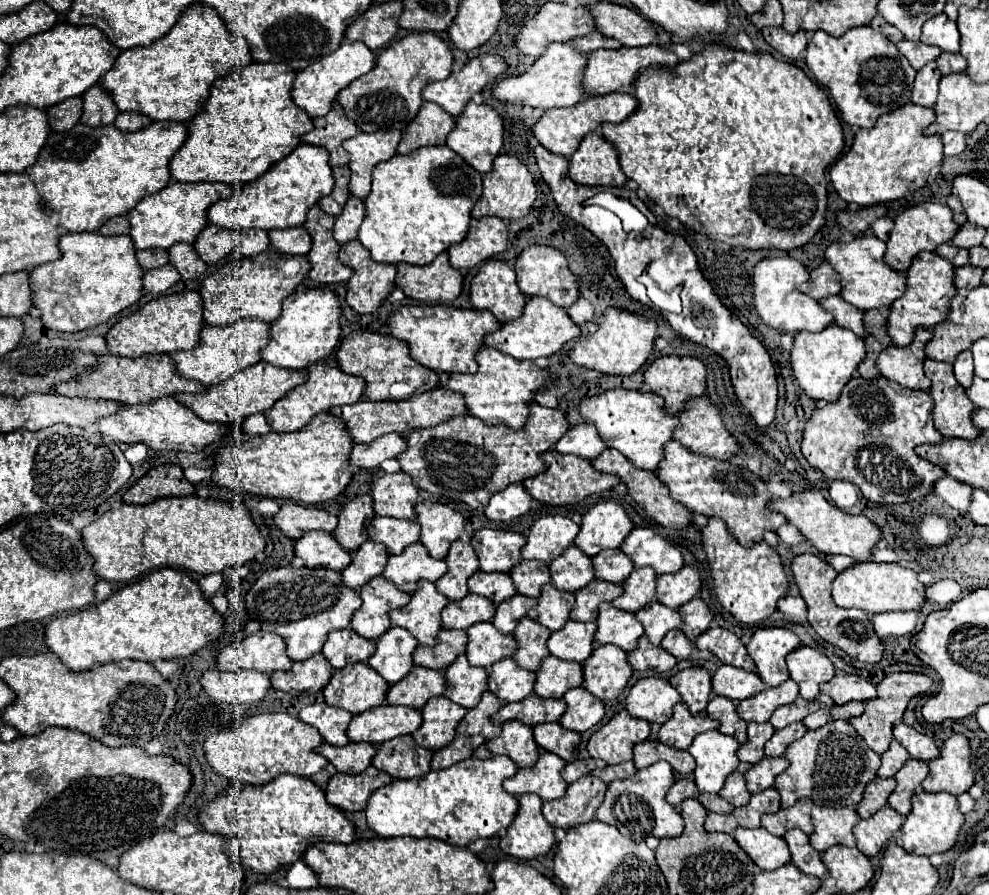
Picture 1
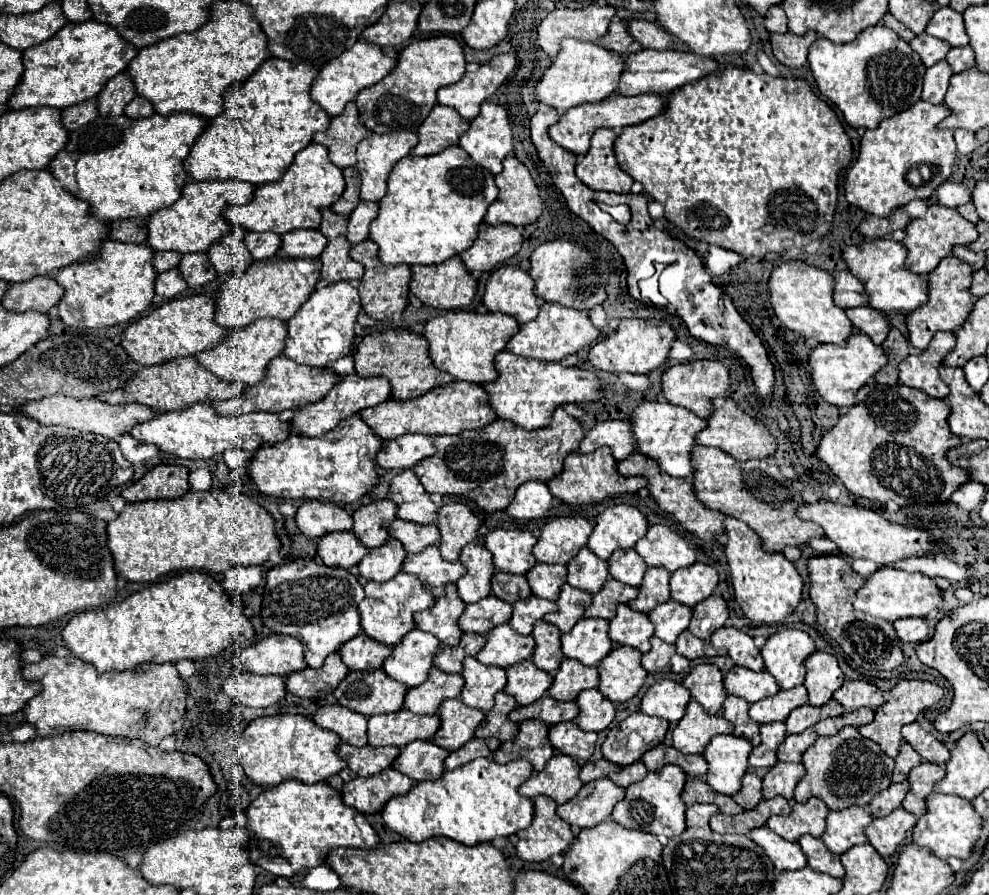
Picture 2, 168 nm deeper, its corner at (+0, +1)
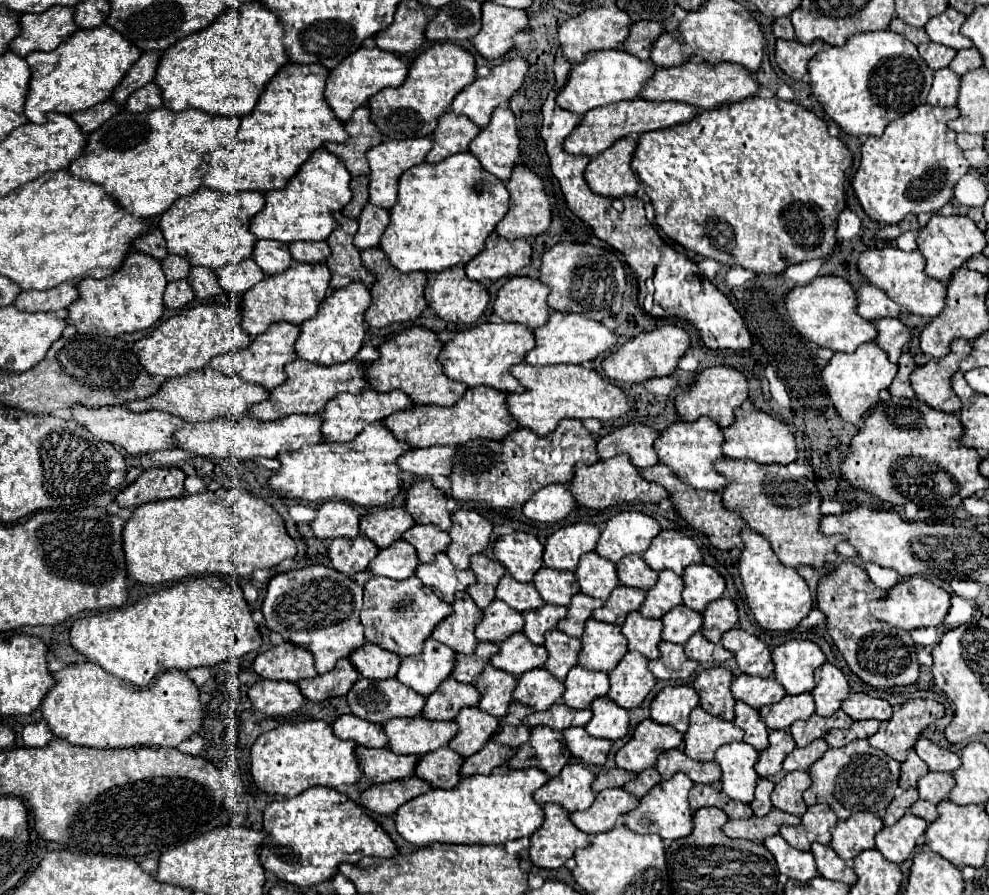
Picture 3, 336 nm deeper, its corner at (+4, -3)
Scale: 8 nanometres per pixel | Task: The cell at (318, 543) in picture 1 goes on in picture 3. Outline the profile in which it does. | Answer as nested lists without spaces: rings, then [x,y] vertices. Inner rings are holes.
[[[334,538],[328,546],[328,558],[332,568],[352,578],[356,572],[366,570],[368,562],[378,554],[378,548],[366,538]]]

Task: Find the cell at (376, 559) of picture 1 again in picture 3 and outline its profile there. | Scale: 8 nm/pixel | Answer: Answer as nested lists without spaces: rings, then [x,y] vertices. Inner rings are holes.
[[[396,540],[394,544],[378,552],[378,556],[368,564],[368,572],[372,576],[388,576],[392,580],[402,580],[412,576],[416,566],[418,558],[414,546],[404,540]]]

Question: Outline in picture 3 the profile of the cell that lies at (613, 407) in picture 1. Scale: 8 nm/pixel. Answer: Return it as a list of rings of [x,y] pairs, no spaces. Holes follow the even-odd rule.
[[[702,416],[694,422],[684,422],[678,420],[670,424],[666,430],[660,432],[658,440],[654,442],[654,450],[658,452],[658,458],[662,464],[666,464],[682,482],[690,484],[692,488],[702,488],[702,490],[722,490],[726,486],[726,480],[716,474],[714,470],[714,460],[722,458],[722,432],[716,422],[710,418]]]

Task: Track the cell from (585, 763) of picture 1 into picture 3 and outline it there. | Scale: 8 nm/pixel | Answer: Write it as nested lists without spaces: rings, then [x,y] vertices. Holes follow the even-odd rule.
[[[620,768],[602,770],[602,772],[598,772],[592,788],[594,788],[594,792],[600,792],[604,788],[618,788],[618,786],[624,786],[626,782],[630,782],[634,776],[636,776],[634,772],[626,772],[626,770],[620,770]]]

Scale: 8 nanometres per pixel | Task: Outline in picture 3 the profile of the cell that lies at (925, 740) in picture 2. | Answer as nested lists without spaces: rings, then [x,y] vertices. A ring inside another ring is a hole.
[[[920,736],[920,738],[916,740],[914,750],[916,750],[918,756],[928,764],[928,768],[934,770],[934,772],[954,772],[954,770],[962,764],[960,758],[958,758],[954,752],[944,750],[944,748],[932,744],[932,742],[930,742],[928,738],[924,738],[924,736]]]

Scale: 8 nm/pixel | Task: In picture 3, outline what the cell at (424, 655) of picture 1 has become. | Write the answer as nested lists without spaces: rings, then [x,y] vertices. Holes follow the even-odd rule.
[[[478,642],[478,648],[474,650],[474,654],[470,656],[462,656],[456,654],[456,664],[454,664],[454,672],[450,674],[454,680],[458,682],[466,682],[472,684],[476,680],[476,676],[482,672],[482,668],[488,664],[490,656],[498,652],[498,644],[490,644],[490,642]]]

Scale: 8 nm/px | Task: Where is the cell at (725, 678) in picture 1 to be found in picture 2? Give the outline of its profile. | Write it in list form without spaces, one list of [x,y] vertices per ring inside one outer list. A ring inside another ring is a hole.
[[[734,666],[726,676],[724,676],[724,684],[726,684],[726,692],[740,696],[744,700],[748,700],[750,704],[774,696],[780,686],[776,684],[774,676],[770,676],[770,672],[762,670],[762,672],[754,672],[750,668],[744,666]]]

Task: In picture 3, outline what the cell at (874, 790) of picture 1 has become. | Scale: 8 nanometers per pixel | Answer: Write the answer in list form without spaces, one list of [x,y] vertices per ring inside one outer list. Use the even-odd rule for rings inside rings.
[[[908,788],[908,790],[900,792],[900,794],[890,802],[890,806],[886,808],[882,822],[884,822],[886,826],[896,824],[896,822],[908,812],[908,808],[910,808],[916,800],[918,800],[918,790],[916,790],[916,788]]]

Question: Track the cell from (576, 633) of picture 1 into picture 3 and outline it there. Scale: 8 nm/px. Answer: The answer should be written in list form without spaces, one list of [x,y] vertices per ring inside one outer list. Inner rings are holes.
[[[592,618],[586,622],[580,642],[582,648],[578,656],[578,666],[586,670],[610,672],[628,652],[626,638],[622,638],[620,626],[598,622]]]

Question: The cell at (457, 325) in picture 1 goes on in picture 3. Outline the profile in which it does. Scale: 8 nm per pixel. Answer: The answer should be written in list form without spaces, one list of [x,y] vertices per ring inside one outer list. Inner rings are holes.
[[[484,322],[466,330],[458,330],[456,338],[442,344],[438,362],[442,364],[442,370],[448,378],[462,382],[468,388],[490,386],[502,392],[522,392],[524,388],[520,386],[520,382],[514,376],[510,376],[510,366],[522,362],[524,354],[530,348],[534,348],[534,334],[524,324]]]

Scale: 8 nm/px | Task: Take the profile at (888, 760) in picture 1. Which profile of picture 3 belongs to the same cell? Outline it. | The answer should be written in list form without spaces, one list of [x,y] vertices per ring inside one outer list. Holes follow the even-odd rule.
[[[914,748],[908,752],[908,758],[900,764],[900,790],[908,790],[910,786],[916,786],[918,778],[922,778],[928,772],[928,766],[920,760],[920,756],[914,752]]]

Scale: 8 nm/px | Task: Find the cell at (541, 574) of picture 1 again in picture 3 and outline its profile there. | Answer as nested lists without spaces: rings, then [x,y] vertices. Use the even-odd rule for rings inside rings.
[[[540,568],[534,574],[532,584],[536,586],[538,594],[546,604],[570,604],[570,596],[580,592],[580,586],[576,582],[576,576],[572,572],[552,570],[552,568]]]

